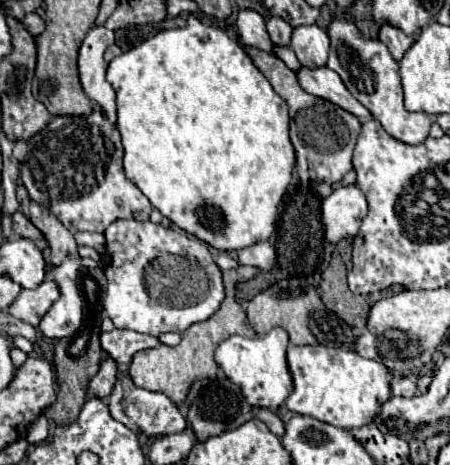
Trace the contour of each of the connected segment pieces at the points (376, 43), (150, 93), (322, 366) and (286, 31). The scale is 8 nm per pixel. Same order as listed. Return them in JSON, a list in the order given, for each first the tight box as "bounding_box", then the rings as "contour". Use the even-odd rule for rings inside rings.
[{"bounding_box":[328,20,432,144],"contour":[[[332,20],[328,28],[330,36],[330,58],[328,68],[340,74],[344,86],[350,94],[362,102],[370,114],[382,124],[382,128],[396,140],[404,144],[422,144],[428,138],[432,120],[426,112],[408,112],[402,102],[402,84],[398,74],[398,62],[392,58],[388,48],[380,40],[366,40],[360,36],[354,24],[346,20]]]},{"bounding_box":[106,18,296,252],"contour":[[[194,18],[186,28],[162,30],[114,58],[106,80],[116,90],[124,172],[154,208],[184,232],[224,252],[270,238],[296,162],[288,138],[288,106],[236,40],[228,38],[220,26]]]},{"bounding_box":[286,344,390,430],"contour":[[[322,344],[290,346],[288,366],[294,378],[294,392],[286,400],[286,408],[344,430],[372,424],[382,402],[390,398],[388,368],[380,362],[362,358],[354,350],[328,348]]]},{"bounding_box":[268,16,292,46],"contour":[[[272,16],[272,18],[268,20],[268,34],[270,34],[270,38],[272,38],[274,44],[282,44],[282,46],[286,46],[286,44],[290,44],[292,26],[290,26],[288,22],[284,22],[282,18]]]}]

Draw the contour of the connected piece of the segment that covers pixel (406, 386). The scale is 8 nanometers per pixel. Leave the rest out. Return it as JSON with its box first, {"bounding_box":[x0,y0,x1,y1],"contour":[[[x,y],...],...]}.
{"bounding_box":[392,376,416,398],"contour":[[[406,376],[396,378],[396,380],[392,382],[392,394],[394,394],[394,396],[412,398],[412,396],[416,394],[416,384],[414,384],[410,378],[406,378]]]}

